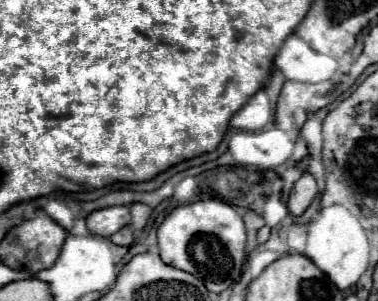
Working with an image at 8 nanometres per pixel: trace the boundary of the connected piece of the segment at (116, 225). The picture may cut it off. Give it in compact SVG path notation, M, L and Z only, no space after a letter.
M115 205L115 207L97 209L87 217L89 231L95 235L103 235L103 237L111 237L113 233L117 233L121 227L125 227L129 223L131 223L129 205Z

